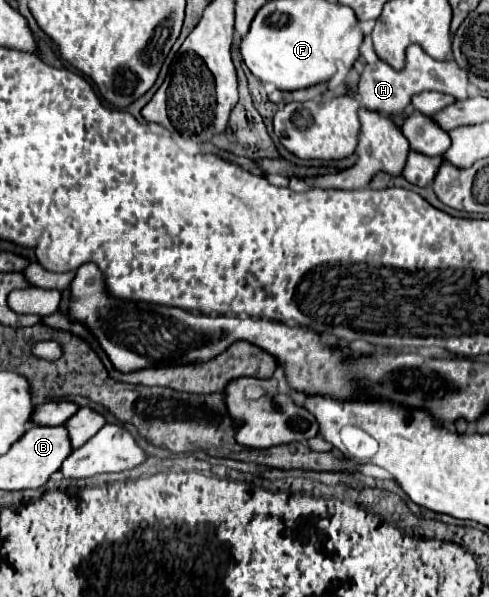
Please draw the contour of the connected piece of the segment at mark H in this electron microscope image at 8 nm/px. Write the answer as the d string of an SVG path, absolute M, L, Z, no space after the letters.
M412 45L406 51L406 67L402 71L390 69L390 65L386 65L384 61L378 61L376 65L366 65L362 75L360 75L360 83L358 83L358 91L362 95L362 105L366 109L372 111L380 111L380 113L406 113L406 109L410 109L410 97L414 93L420 91L440 91L446 95L452 95L456 101L462 101L468 97L468 77L466 71L456 67L456 61L434 61L432 57L428 57L418 45Z

